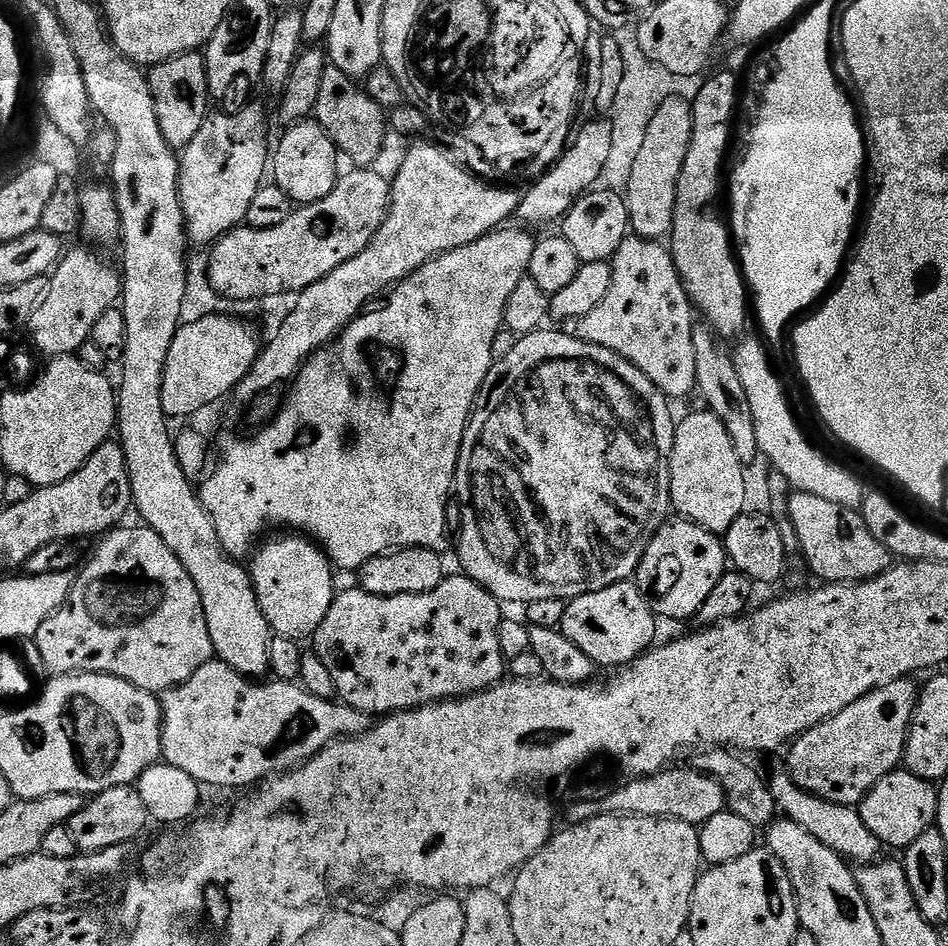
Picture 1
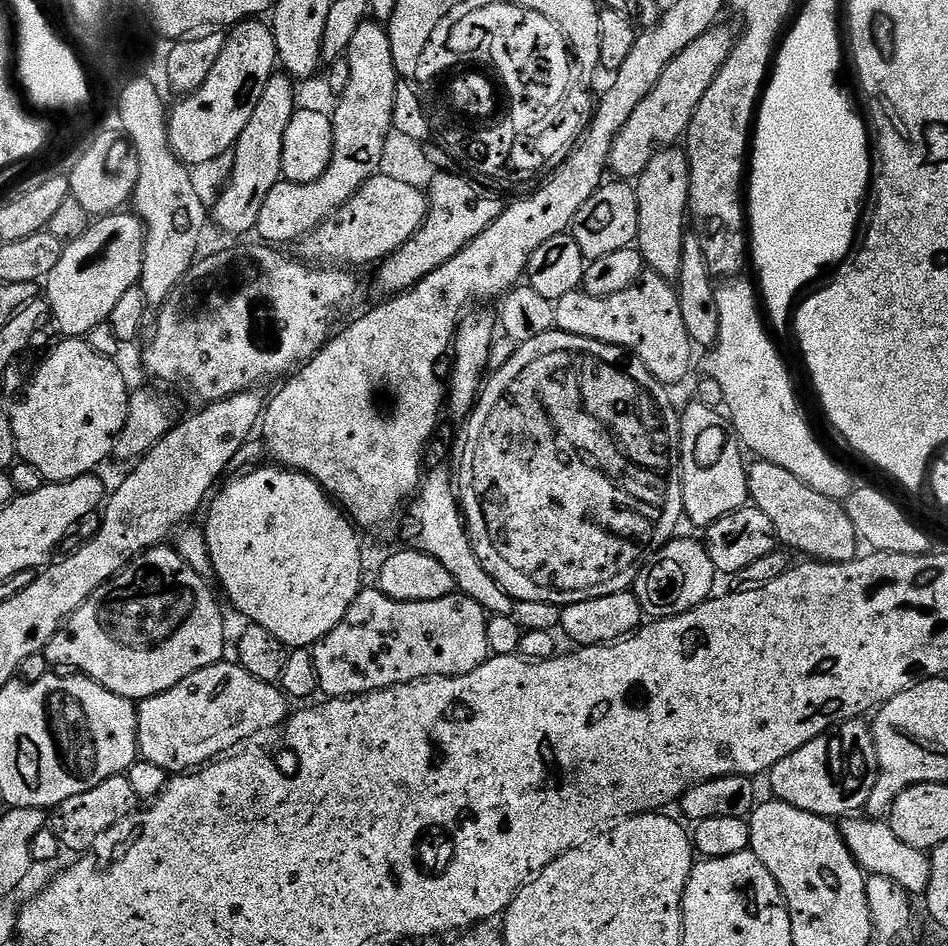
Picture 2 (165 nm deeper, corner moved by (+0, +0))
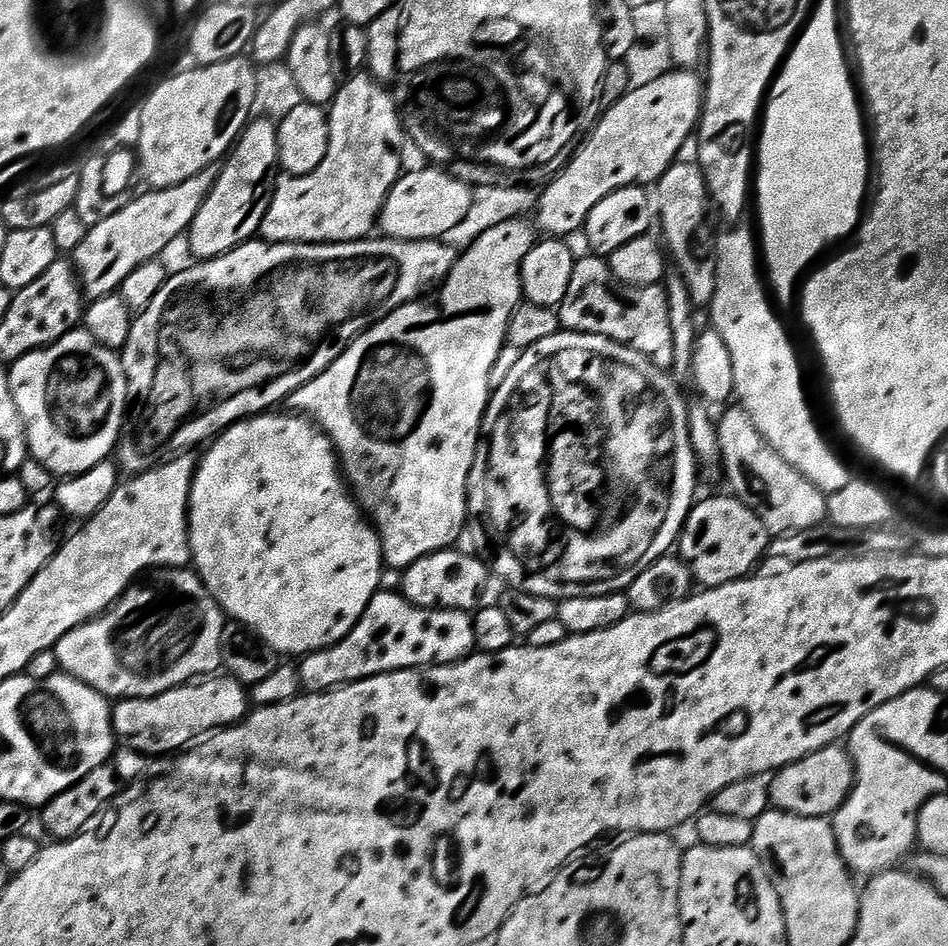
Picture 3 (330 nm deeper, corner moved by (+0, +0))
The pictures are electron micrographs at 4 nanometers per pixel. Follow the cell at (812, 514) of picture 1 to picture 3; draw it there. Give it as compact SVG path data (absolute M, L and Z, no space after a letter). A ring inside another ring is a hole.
M728 406L718 416L716 433L720 443L720 459L722 469L728 475L731 491L758 514L758 518L766 526L766 530L773 537L783 536L793 530L813 528L828 520L828 496L809 482L807 478L762 434L758 434L758 426L750 422L750 414L739 406Z

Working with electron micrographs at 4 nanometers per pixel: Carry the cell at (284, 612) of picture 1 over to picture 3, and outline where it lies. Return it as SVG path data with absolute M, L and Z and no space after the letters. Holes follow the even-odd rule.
M272 410L267 414L250 416L231 424L226 431L220 433L207 445L208 453L198 460L196 477L190 490L188 503L188 537L192 547L192 564L208 592L216 599L217 604L235 623L245 624L261 636L278 654L289 652L292 658L303 658L310 652L320 652L336 644L362 618L366 606L380 591L379 578L385 570L384 547L380 544L380 535L372 527L359 504L356 503L351 491L346 487L346 481L341 472L340 461L336 448L319 424L313 424L306 416L287 414L283 416L280 410Z

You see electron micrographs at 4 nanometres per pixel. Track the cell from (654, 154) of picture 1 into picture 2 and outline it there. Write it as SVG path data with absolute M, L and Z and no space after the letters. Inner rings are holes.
M683 147L665 148L650 158L650 164L635 181L636 197L638 198L638 234L635 247L640 249L647 271L656 273L663 280L675 282L682 270L682 250L686 229L684 223L690 220L688 211L688 195L690 194L690 166L688 153Z

